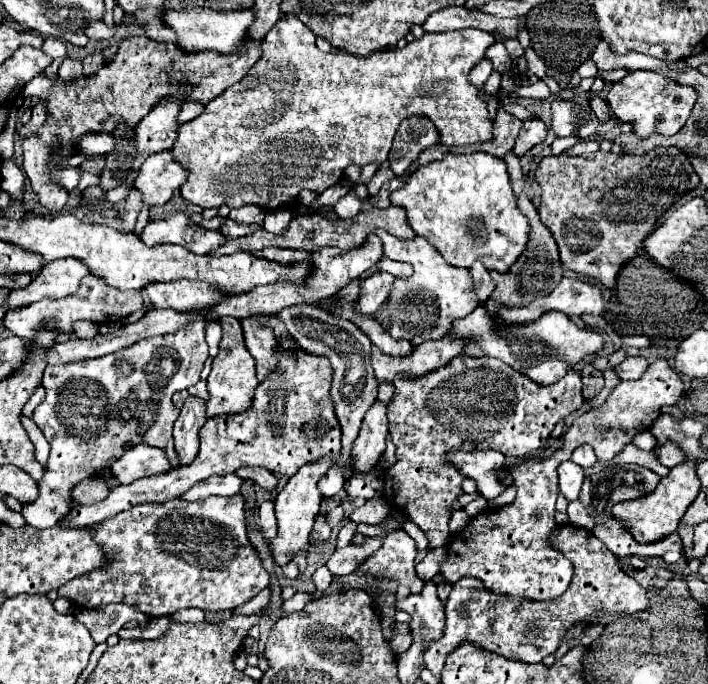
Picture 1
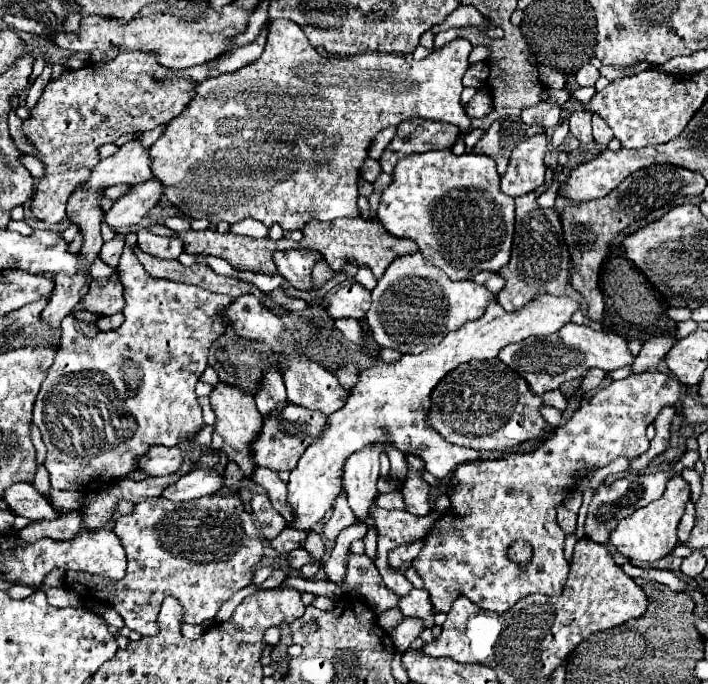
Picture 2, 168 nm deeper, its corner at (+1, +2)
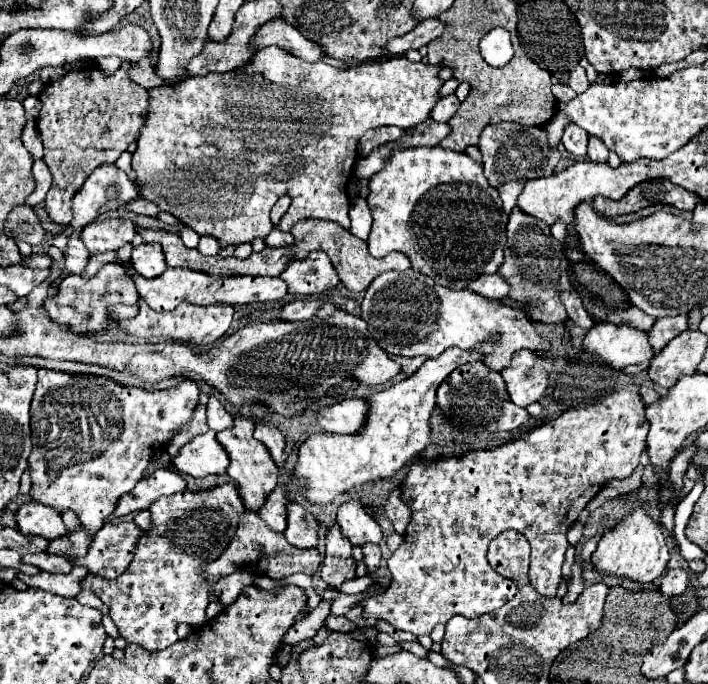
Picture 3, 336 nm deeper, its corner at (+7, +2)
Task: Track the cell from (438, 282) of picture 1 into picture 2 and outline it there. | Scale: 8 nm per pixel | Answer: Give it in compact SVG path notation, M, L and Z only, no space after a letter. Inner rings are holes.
M416 251L406 257L396 257L388 265L376 289L372 289L372 307L366 313L366 321L380 347L398 349L400 353L420 353L438 345L466 321L478 319L494 299L496 295L470 279L452 281L438 267L428 265L422 253Z

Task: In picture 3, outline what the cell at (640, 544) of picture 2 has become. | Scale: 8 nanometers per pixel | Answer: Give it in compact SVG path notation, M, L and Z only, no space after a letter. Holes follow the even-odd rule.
M636 509L614 531L606 531L602 535L598 549L592 553L590 561L598 573L606 573L612 577L626 577L646 585L666 573L668 545L660 531L660 525L644 509Z

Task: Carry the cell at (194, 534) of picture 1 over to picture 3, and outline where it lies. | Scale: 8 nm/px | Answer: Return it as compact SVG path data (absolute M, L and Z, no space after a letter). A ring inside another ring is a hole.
M222 483L206 491L184 491L168 497L160 497L152 507L152 533L142 533L136 549L136 557L130 567L116 579L108 581L108 611L118 627L120 637L126 643L136 643L150 651L166 649L168 645L178 641L176 627L180 623L200 625L206 621L206 605L210 603L210 583L204 579L202 567L206 561L214 561L230 543L236 533L238 517L244 513L244 503L238 495L238 487L234 483Z

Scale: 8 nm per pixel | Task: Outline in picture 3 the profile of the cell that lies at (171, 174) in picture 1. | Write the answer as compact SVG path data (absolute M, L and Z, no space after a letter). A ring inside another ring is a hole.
M106 219L90 223L82 229L80 239L88 253L118 251L122 245L134 241L134 223L122 219Z

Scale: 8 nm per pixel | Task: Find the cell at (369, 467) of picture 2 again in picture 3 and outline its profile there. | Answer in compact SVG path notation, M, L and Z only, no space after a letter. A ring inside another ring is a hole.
M346 501L338 509L338 525L342 535L354 545L354 547L364 547L366 543L378 545L382 541L382 529L380 525L372 519L370 513L364 511L360 501Z

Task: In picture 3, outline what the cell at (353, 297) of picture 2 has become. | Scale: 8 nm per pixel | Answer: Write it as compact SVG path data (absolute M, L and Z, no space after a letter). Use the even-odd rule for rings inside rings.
M316 297L316 299L296 299L296 301L290 301L282 307L280 311L280 319L282 321L306 321L310 319L316 309L326 301L328 297Z

